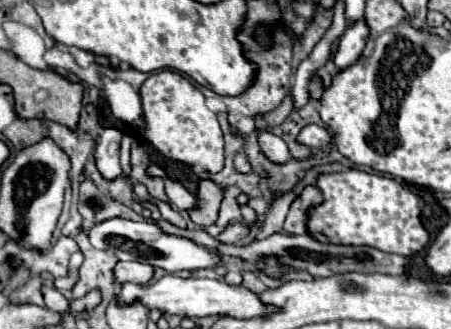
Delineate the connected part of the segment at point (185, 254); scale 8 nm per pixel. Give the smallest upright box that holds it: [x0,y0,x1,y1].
[89,219,221,273]

